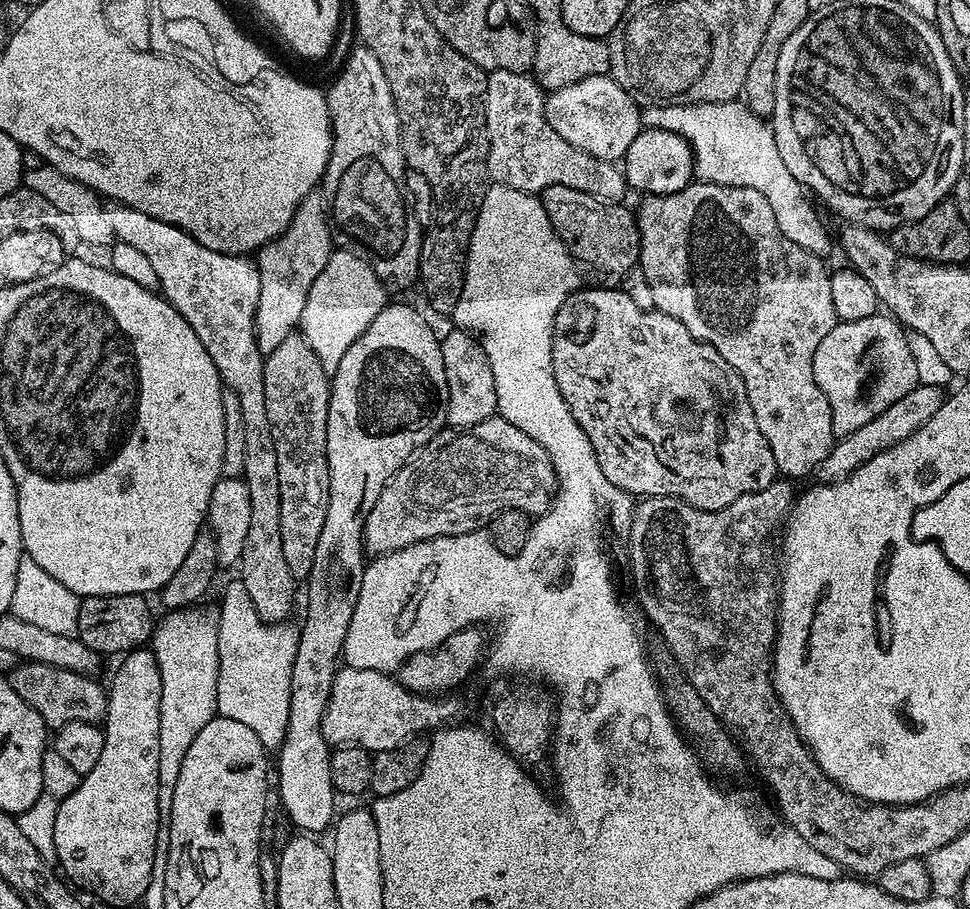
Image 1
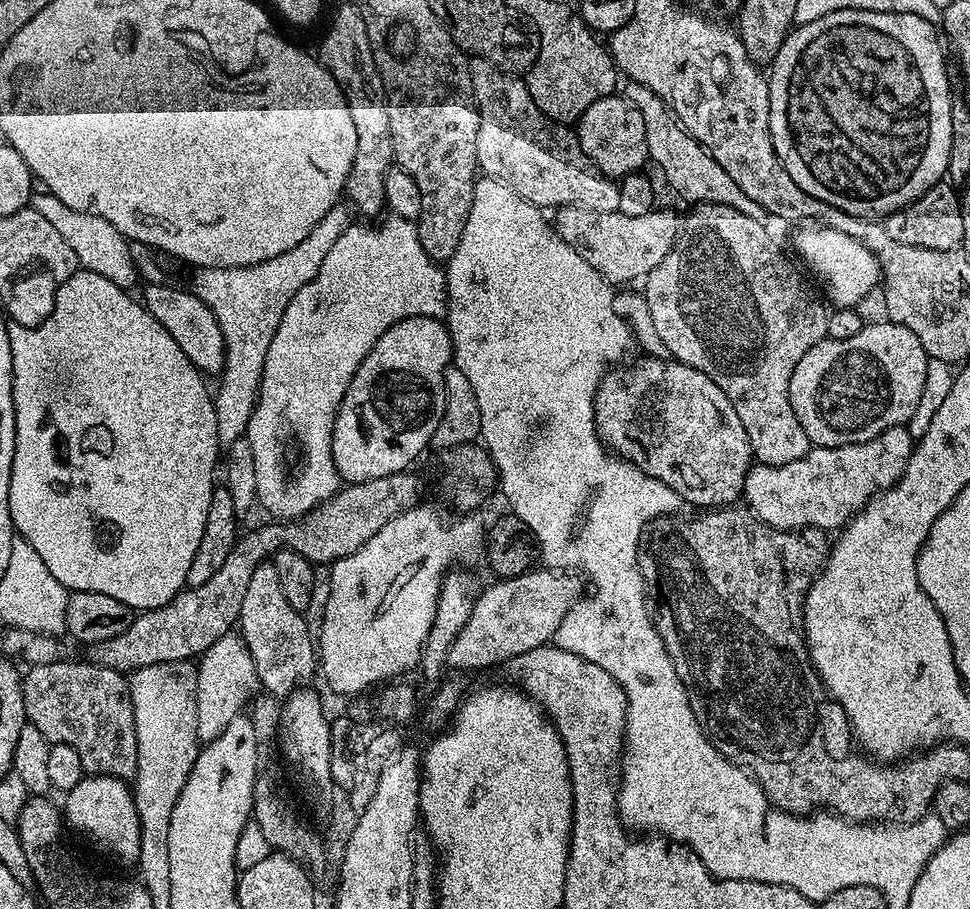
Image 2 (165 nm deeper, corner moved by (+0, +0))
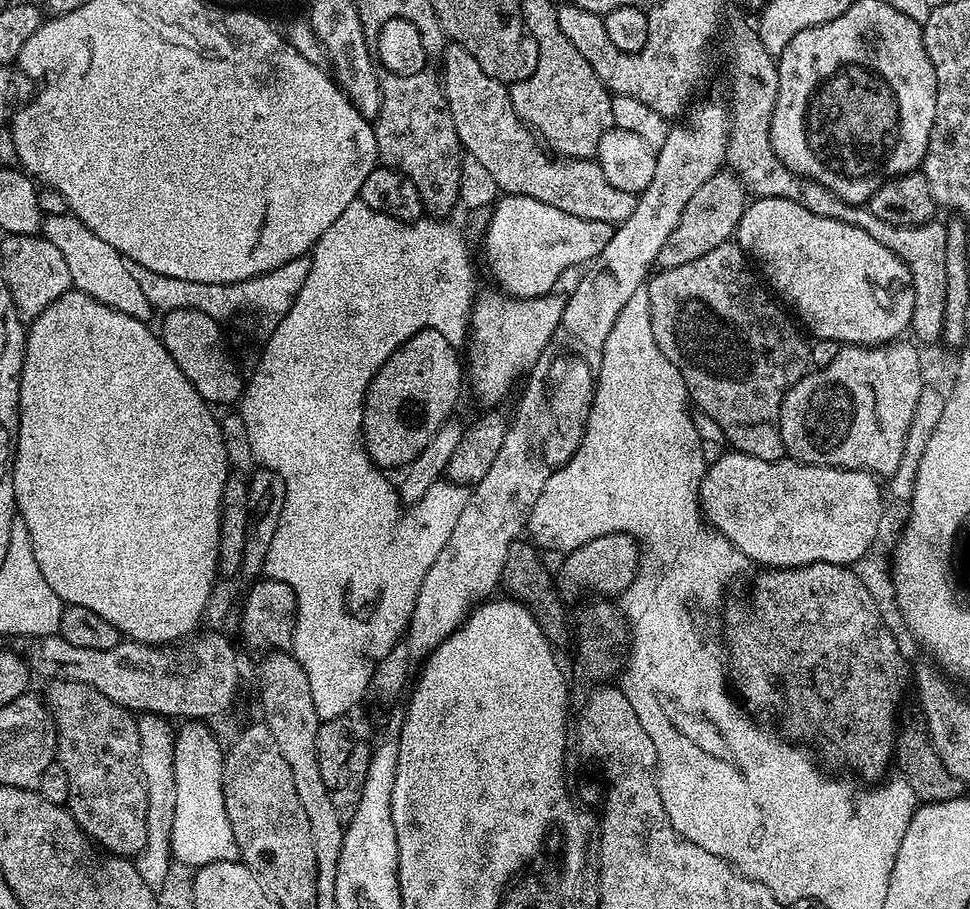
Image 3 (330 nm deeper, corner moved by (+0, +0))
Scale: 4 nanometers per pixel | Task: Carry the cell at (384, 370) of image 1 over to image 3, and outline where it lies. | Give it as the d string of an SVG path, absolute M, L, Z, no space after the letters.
M422 330L418 334L414 334L414 338L410 338L403 344L400 349L393 354L390 359L384 363L383 366L378 370L378 374L370 382L368 387L368 393L364 395L364 430L363 430L363 440L365 450L368 451L370 459L373 463L379 465L380 468L384 470L391 470L390 468L400 468L403 469L411 460L418 458L418 454L426 446L426 442L430 442L430 438L434 438L434 434L444 423L449 420L453 415L452 412L456 408L456 399L460 396L460 376L462 380L462 360L458 357L457 349L450 346L450 342L446 342L446 338L442 338L442 334L438 334L438 330Z

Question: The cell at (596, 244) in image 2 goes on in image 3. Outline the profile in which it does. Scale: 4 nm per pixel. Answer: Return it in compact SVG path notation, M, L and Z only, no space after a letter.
M721 170L706 178L706 182L698 186L694 198L686 202L686 210L682 210L682 218L678 218L678 226L674 226L670 238L666 238L666 246L662 246L655 267L663 270L686 266L686 262L694 262L694 258L702 258L702 254L710 254L714 246L729 243L735 237L736 227L746 207L744 196L746 197L744 183L731 170Z

